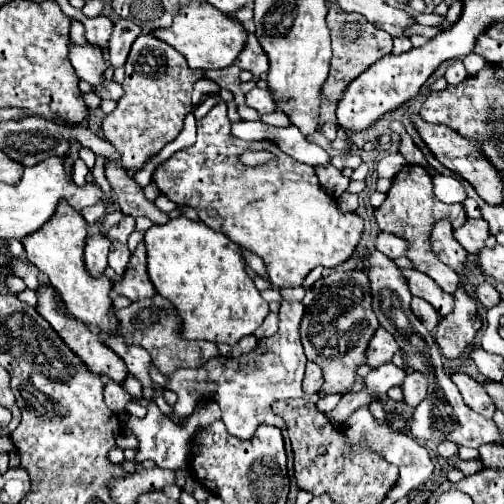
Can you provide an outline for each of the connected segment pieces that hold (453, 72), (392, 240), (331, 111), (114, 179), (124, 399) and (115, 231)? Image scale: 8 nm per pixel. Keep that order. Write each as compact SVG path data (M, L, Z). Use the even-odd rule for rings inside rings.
M452 61L452 63L448 65L448 69L446 69L446 81L448 81L450 85L462 83L462 79L466 79L466 77L468 77L468 73L466 73L462 61Z
M380 233L380 235L376 237L374 247L376 247L378 251L382 251L382 253L384 253L386 257L390 257L390 259L404 257L404 253L406 253L406 241L398 239L398 237L394 237L394 235L388 235L388 233Z
M322 99L320 104L319 125L316 131L320 131L320 127L329 121L336 123L339 128L341 128L336 117L336 108L337 103L330 103L326 99Z
M106 163L106 179L110 181L114 195L118 199L118 205L124 215L148 217L154 225L164 225L170 221L168 213L160 211L154 203L150 203L144 197L144 191L134 183L132 177L128 177L126 169Z
M104 381L104 403L110 411L122 413L128 401L130 401L130 395L124 391L122 385L114 385L112 381Z
M124 217L118 225L114 225L114 227L108 231L108 237L126 243L126 241L128 241L128 235L130 235L132 231L134 231L134 221L128 219L128 217Z

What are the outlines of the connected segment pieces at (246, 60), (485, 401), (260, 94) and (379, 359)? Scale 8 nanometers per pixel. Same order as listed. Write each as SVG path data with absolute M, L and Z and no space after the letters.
M248 33L246 45L244 45L242 53L238 55L238 59L236 59L234 63L236 63L240 69L246 69L246 71L250 71L250 73L256 75L256 77L266 75L268 57L266 57L266 53L262 53L262 47L258 45L258 39L254 37L254 33Z
M454 373L452 381L460 389L460 393L464 397L464 403L472 411L476 411L476 413L480 413L488 419L494 415L494 405L490 405L490 397L486 397L486 393L482 393L482 385L478 381L474 381L472 377L468 377L464 373Z
M254 87L254 89L246 95L246 105L252 107L252 109L256 109L260 115L264 115L264 113L274 113L274 101L272 101L270 93L264 91L264 89L258 89L258 87Z
M376 329L374 337L368 343L366 349L366 363L370 367L378 367L384 365L388 361L392 361L392 355L398 351L398 343L394 341L394 337L390 337L390 333L386 333L386 329Z

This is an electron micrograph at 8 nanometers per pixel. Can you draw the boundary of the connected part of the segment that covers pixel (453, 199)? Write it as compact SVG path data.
M432 175L432 185L434 185L434 195L444 203L462 203L466 199L466 191L456 177Z

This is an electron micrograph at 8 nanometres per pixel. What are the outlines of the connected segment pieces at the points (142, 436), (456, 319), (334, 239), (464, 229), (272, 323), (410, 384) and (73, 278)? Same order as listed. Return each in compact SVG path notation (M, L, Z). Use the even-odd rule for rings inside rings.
M204 401L196 407L196 411L190 415L188 423L184 427L174 425L158 407L156 403L148 405L148 415L144 419L136 419L136 417L128 417L128 429L132 429L132 433L136 435L136 439L140 441L140 449L134 457L136 463L142 463L146 459L152 459L158 467L162 469L178 470L187 467L190 461L190 437L194 437L194 433L198 433L198 429L202 429L202 425L210 425L214 421L220 419L220 409L218 405L214 405L212 401Z
M458 289L454 293L452 313L442 317L442 321L436 327L436 343L440 345L444 357L460 357L472 345L472 339L480 327L482 317L478 315L476 301L462 289Z
M218 101L202 119L198 119L198 139L192 147L186 147L174 153L170 159L162 161L154 173L152 181L170 201L176 205L190 205L196 209L200 219L214 231L222 231L236 245L244 245L246 249L260 255L266 263L270 283L276 287L298 287L304 277L316 265L336 267L350 259L354 253L364 221L356 213L340 213L334 197L326 195L320 187L314 167L298 163L290 155L282 153L270 141L242 141L230 133L230 121L226 117L226 103ZM242 151L270 151L274 157L264 165L244 165L240 161Z
M466 219L464 225L452 231L452 237L468 251L468 253L478 253L482 249L484 241L490 237L488 225L484 219Z
M270 313L270 315L264 319L264 323L260 325L260 329L254 331L254 335L256 335L256 339L264 339L264 337L274 335L276 331L278 331L278 315L276 315L276 313Z
M408 373L402 383L404 403L410 407L416 407L426 397L426 377L420 373Z
M60 201L54 215L50 217L50 221L46 221L46 225L42 225L38 231L30 233L28 237L22 239L24 251L26 251L26 259L38 267L40 273L44 273L50 281L50 285L60 293L62 301L66 303L66 309L70 309L70 313L80 319L82 323L90 325L90 327L98 327L98 329L114 329L114 333L118 333L118 323L114 321L114 309L112 309L112 301L108 297L108 293L112 291L112 281L104 275L104 277L90 277L86 273L86 269L82 269L82 249L84 249L84 241L86 241L86 221L80 213L76 213L74 209L70 209L70 205L66 205L66 201Z

